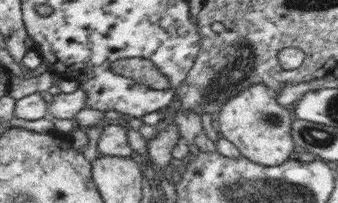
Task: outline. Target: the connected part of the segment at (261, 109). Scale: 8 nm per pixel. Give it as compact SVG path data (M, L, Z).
M264 83L246 86L237 96L228 99L215 121L216 131L252 163L277 166L287 162L290 154L298 150L290 135L293 122L290 110L278 104L274 90Z

